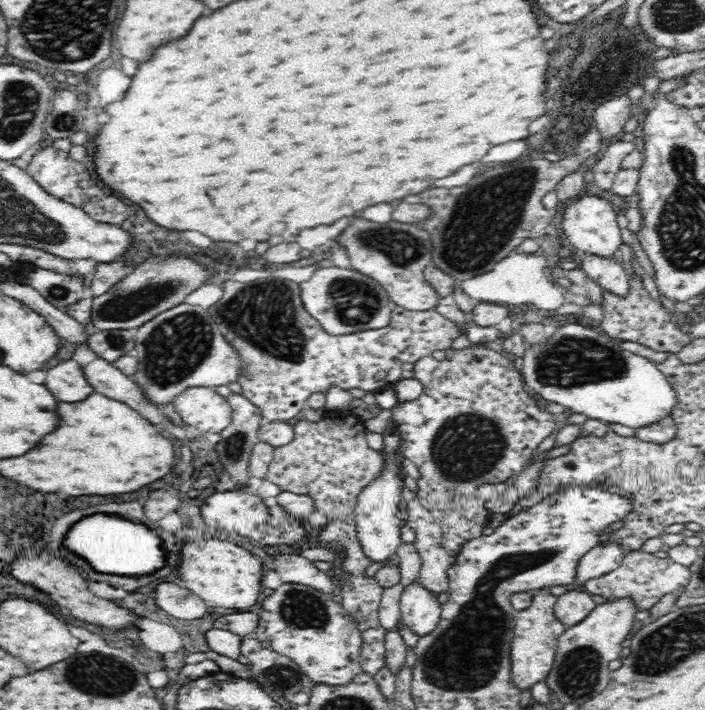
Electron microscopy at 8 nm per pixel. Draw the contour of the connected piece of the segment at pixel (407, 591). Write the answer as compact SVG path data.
M416 579L412 584L404 586L399 599L402 624L419 635L428 634L436 628L442 603L437 594L425 588L420 580Z

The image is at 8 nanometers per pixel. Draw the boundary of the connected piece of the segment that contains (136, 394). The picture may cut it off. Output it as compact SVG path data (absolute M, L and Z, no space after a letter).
M97 357L88 364L81 366L81 369L84 378L97 393L128 404L142 414L142 417L148 418L152 424L160 420L161 408L150 404L136 383L129 375L116 368L115 364Z

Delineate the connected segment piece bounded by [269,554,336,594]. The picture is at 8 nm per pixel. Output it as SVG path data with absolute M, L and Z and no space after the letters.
M278 554L269 563L273 563L274 570L283 583L308 584L319 592L335 593L336 585L307 558L296 554Z

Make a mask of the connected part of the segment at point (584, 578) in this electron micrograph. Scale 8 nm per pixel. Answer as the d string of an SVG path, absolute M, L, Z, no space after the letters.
M608 542L597 545L577 562L576 578L573 582L576 587L584 587L589 581L605 576L612 572L623 561L625 553L618 545Z

